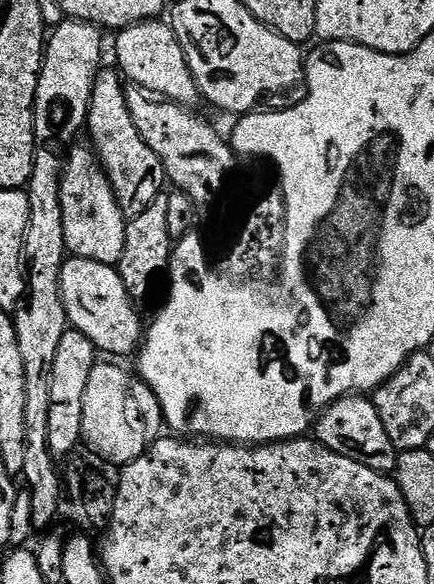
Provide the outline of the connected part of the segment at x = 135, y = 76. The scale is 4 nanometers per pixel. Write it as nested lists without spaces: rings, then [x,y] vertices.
[[[161,18],[145,20],[142,24],[132,24],[130,28],[120,29],[116,33],[116,67],[123,73],[126,81],[145,89],[146,93],[154,97],[172,100],[175,104],[196,105],[199,100],[197,83],[187,66],[183,46],[179,46],[172,23],[165,21],[164,24],[163,21]]]

